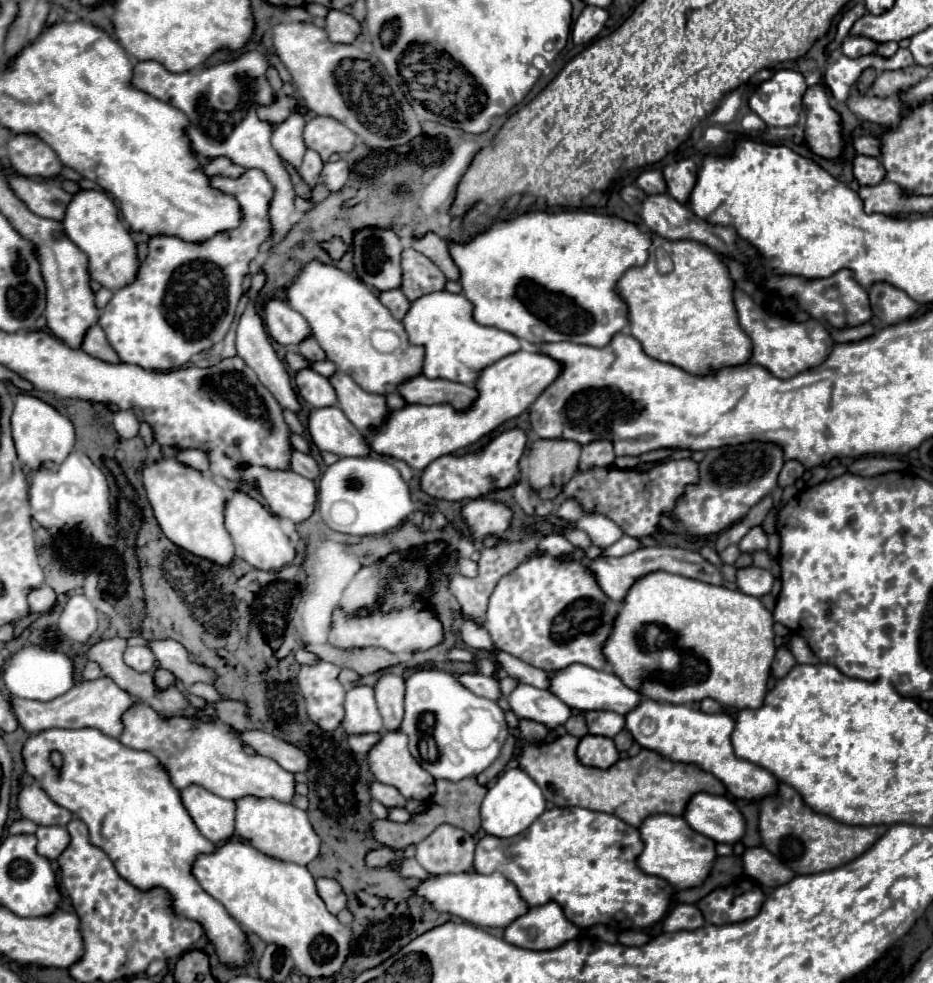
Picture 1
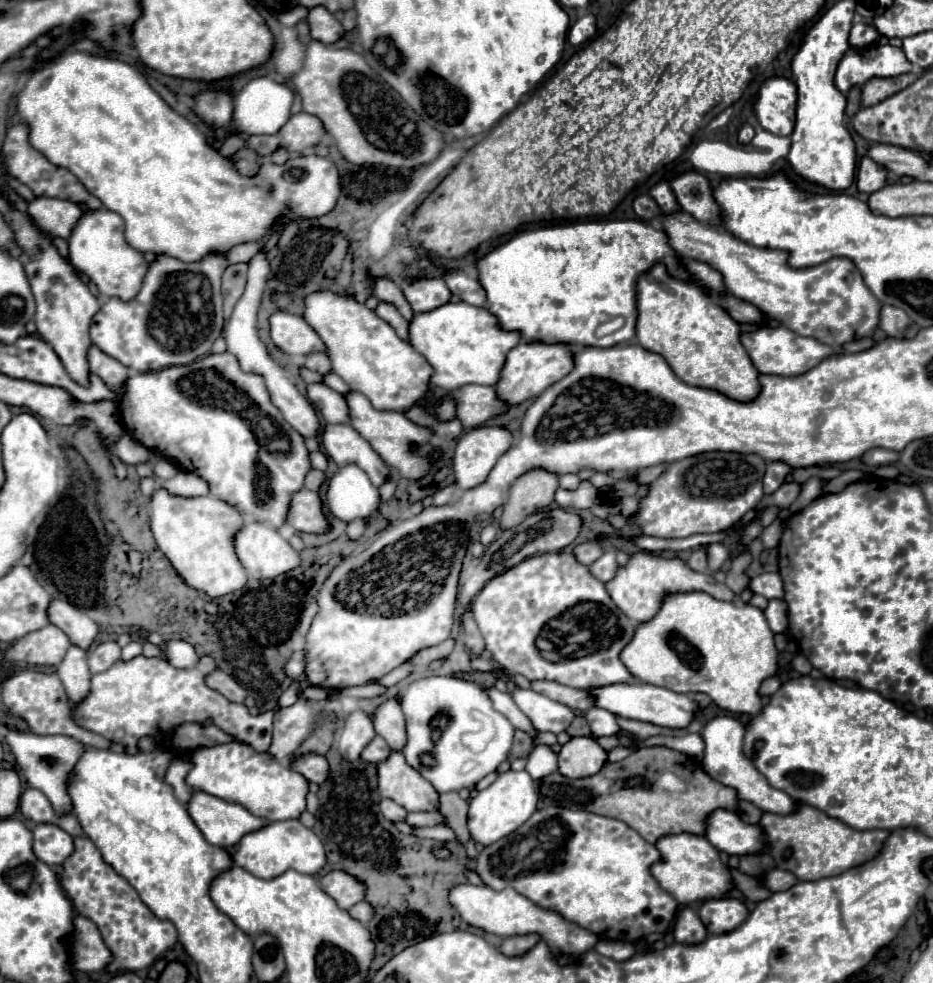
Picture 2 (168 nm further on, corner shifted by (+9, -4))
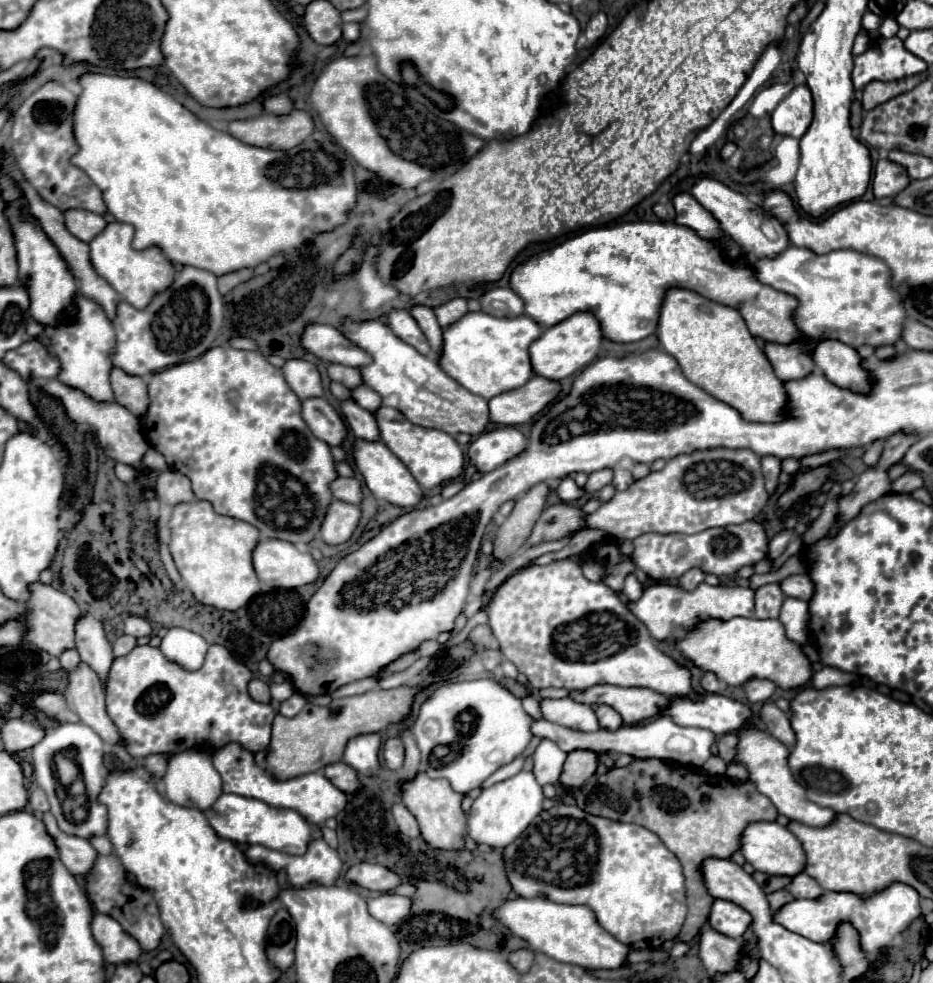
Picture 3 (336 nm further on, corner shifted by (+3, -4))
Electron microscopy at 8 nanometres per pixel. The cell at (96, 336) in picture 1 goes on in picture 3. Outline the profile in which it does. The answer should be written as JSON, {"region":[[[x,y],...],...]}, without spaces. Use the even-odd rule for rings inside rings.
{"region":[[[115,367],[111,371],[111,385],[117,403],[123,403],[123,407],[127,407],[137,417],[143,417],[147,413],[149,399],[147,399],[147,383],[143,377],[127,375]]]}

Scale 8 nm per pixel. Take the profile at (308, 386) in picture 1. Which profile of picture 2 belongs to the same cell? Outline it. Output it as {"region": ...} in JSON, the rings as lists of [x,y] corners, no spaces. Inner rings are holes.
{"region":[[[309,383],[307,399],[315,405],[319,415],[327,423],[345,423],[349,417],[345,397],[333,389],[329,389],[325,383]]]}

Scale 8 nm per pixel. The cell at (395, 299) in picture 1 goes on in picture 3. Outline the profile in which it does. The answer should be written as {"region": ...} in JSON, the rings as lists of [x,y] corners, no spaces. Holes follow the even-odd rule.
{"region":[[[395,309],[389,313],[389,327],[391,331],[401,339],[405,341],[407,345],[411,345],[413,349],[417,349],[421,355],[429,355],[431,353],[431,347],[421,331],[421,327],[415,323],[413,315],[407,313],[407,311],[401,311],[401,309]]]}

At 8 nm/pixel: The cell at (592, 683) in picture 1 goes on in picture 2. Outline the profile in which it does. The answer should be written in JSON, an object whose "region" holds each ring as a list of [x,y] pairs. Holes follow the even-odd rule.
{"region":[[[631,681],[631,683],[615,683],[615,685],[605,685],[605,687],[589,687],[585,689],[587,695],[593,699],[595,707],[607,709],[609,713],[625,719],[637,719],[637,721],[647,721],[653,725],[661,727],[671,727],[671,729],[683,729],[691,723],[697,703],[689,695],[681,695],[675,691],[669,691],[665,687],[655,687],[647,685],[641,681]]]}

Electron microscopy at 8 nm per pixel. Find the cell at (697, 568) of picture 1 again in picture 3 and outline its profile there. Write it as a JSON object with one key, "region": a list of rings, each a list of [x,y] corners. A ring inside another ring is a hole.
{"region":[[[651,583],[643,589],[643,597],[635,603],[629,603],[633,615],[637,615],[653,639],[665,641],[671,635],[695,627],[699,619],[733,619],[733,617],[753,617],[755,611],[755,589],[751,587],[711,587],[701,583],[695,591],[683,591],[677,585],[669,583]]]}

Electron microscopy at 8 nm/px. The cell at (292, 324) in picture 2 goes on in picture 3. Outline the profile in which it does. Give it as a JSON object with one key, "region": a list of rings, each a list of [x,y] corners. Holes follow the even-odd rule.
{"region":[[[307,325],[301,343],[307,351],[327,363],[339,363],[347,367],[365,367],[371,363],[371,355],[367,355],[367,351],[351,343],[343,331],[331,325]]]}

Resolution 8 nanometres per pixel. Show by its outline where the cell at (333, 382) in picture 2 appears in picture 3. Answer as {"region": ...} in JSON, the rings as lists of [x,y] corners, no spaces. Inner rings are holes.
{"region":[[[361,385],[361,387],[357,387],[357,389],[353,389],[353,399],[363,407],[363,409],[367,409],[367,411],[371,411],[371,413],[377,413],[377,409],[381,407],[381,395],[379,393],[375,393],[371,387],[367,387],[367,385]]]}

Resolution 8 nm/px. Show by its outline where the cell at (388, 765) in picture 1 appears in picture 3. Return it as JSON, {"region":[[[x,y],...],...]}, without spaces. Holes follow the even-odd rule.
{"region":[[[419,773],[413,781],[403,785],[401,803],[417,817],[421,827],[421,837],[433,847],[443,851],[463,851],[467,835],[467,815],[461,809],[463,795],[451,789],[447,779],[431,779],[425,773]]]}

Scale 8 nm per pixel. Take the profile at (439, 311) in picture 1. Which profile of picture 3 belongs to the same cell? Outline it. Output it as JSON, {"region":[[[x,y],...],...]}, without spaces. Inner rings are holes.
{"region":[[[483,311],[467,313],[449,329],[443,331],[443,355],[439,359],[441,369],[451,375],[457,383],[469,389],[475,395],[485,399],[493,399],[503,391],[513,391],[515,387],[523,387],[535,373],[531,371],[531,357],[527,355],[527,347],[539,339],[543,327],[535,323],[531,317],[493,317]]]}

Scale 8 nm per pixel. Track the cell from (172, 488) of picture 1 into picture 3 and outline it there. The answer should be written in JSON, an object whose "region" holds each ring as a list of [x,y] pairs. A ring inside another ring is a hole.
{"region":[[[191,501],[175,505],[169,527],[169,549],[173,561],[197,601],[215,609],[237,611],[259,593],[259,579],[255,575],[251,555],[261,535],[253,525],[233,517],[217,515],[207,501]]]}

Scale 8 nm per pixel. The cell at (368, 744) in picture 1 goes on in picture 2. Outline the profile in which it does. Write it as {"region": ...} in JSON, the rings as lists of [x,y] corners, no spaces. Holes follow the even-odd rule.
{"region":[[[377,735],[377,737],[363,749],[361,759],[367,761],[367,763],[379,763],[379,761],[383,761],[387,755],[389,755],[389,745],[385,743],[383,737]]]}

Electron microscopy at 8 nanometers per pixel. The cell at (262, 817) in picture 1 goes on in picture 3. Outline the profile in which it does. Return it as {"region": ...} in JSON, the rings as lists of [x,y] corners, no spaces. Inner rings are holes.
{"region":[[[323,839],[309,843],[307,853],[301,857],[287,855],[281,851],[271,851],[261,845],[251,845],[245,855],[249,861],[265,863],[273,871],[285,869],[289,881],[297,887],[305,887],[311,883],[329,887],[335,885],[343,873],[343,865],[337,851],[331,849]]]}

